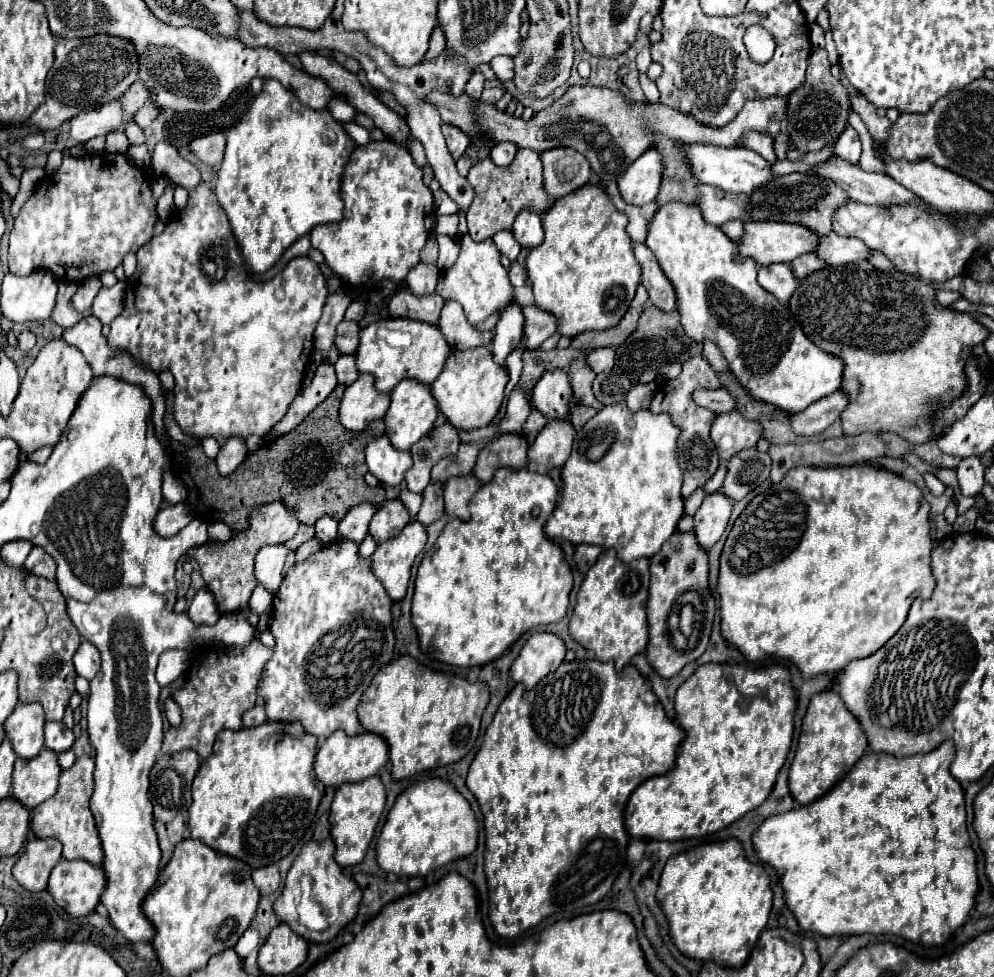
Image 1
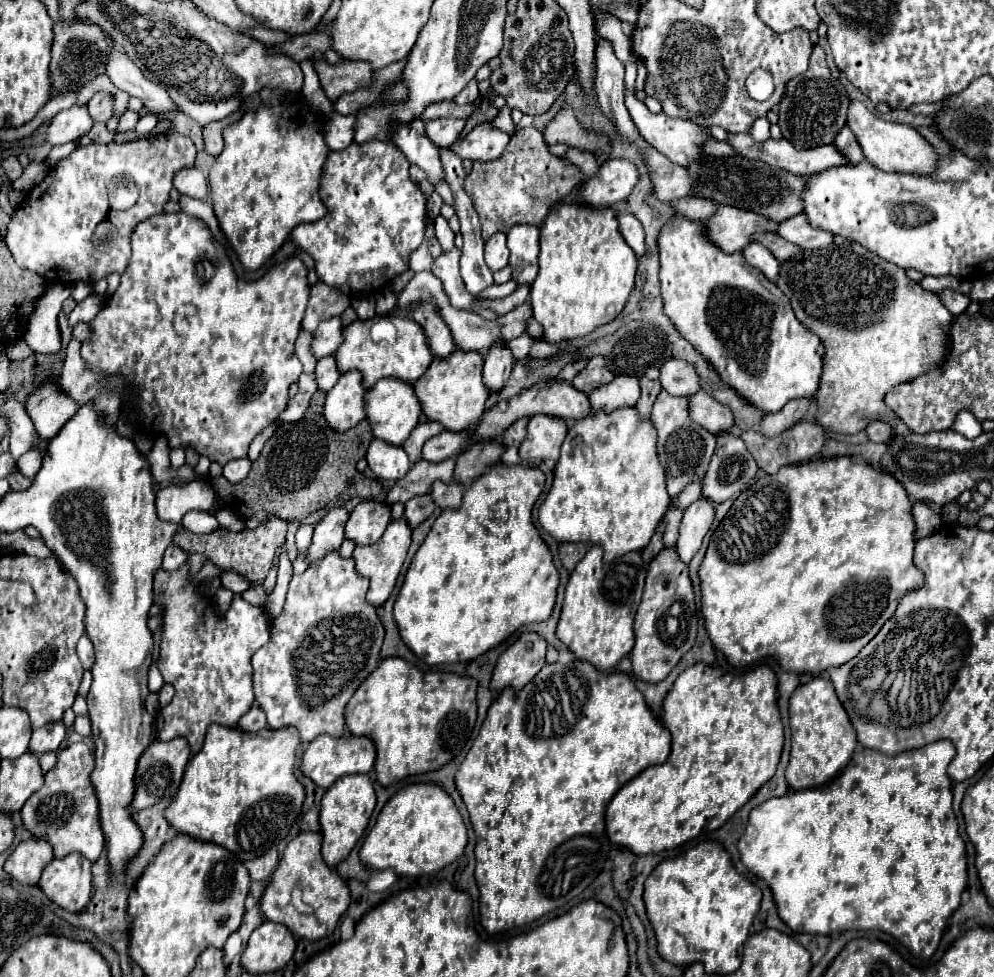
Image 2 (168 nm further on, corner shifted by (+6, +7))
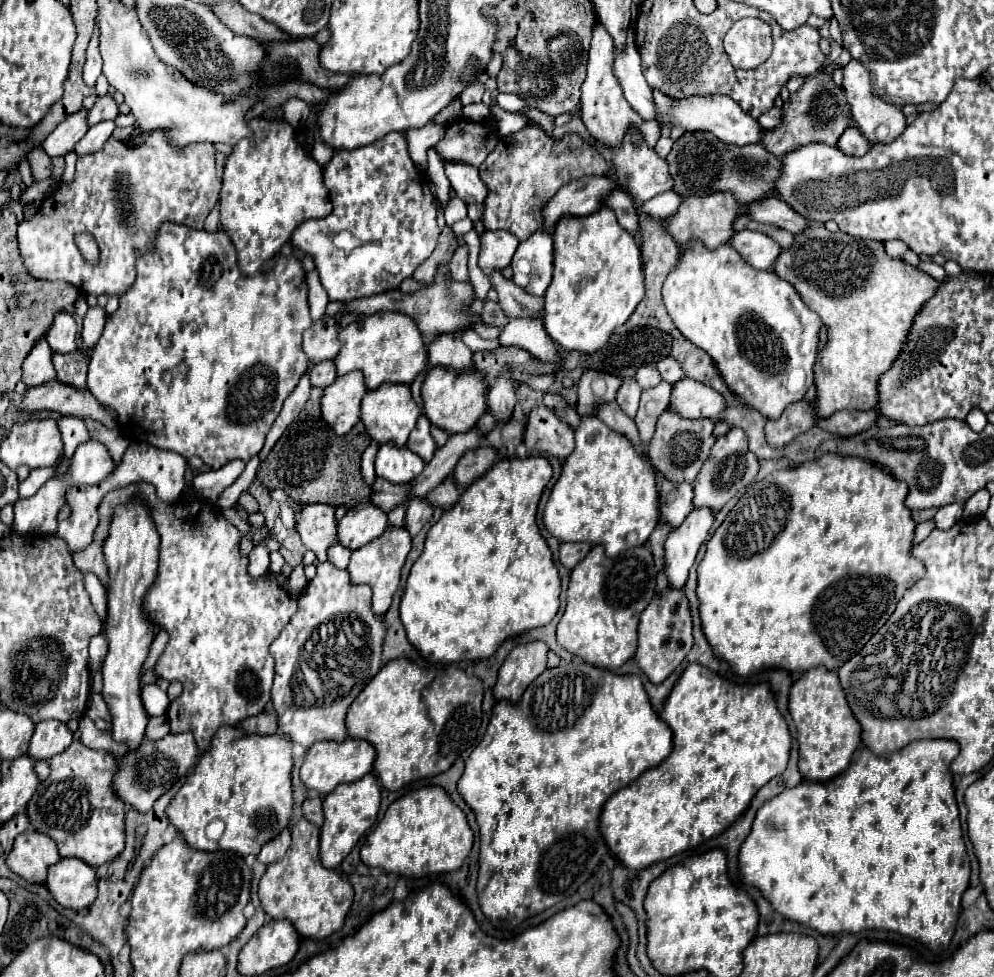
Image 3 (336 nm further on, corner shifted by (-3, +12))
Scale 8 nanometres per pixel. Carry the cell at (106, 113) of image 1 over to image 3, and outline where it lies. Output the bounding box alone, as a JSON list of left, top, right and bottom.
[42,109,88,157]

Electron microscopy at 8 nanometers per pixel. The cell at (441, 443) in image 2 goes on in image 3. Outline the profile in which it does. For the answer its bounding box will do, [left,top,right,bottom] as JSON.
[406,415,436,463]

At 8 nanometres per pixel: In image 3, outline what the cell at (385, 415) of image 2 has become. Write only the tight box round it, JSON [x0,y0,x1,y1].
[360,383,420,447]

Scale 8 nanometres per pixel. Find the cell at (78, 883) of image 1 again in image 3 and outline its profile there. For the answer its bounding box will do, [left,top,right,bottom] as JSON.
[46,859,98,911]

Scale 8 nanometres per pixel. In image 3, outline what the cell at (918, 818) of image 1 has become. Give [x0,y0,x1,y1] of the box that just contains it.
[738,739,970,951]

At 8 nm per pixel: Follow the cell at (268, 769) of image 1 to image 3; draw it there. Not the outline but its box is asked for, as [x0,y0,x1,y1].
[166,725,292,857]

